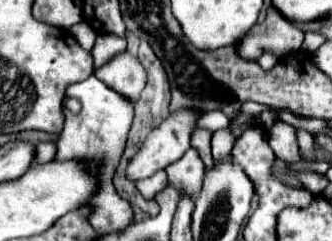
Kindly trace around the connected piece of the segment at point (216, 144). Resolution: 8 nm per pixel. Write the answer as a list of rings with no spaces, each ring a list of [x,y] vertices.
[[[224,128],[213,133],[211,139],[211,151],[215,161],[226,159],[235,143],[235,138],[230,129]]]

